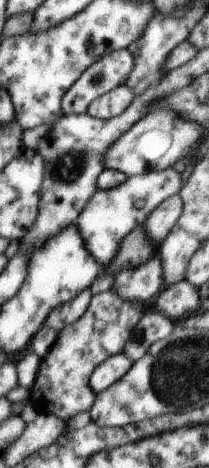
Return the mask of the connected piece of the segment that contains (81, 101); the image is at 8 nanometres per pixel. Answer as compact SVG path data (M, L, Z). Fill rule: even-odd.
M126 49L105 54L89 66L62 97L64 115L79 115L99 96L126 84L134 68L134 55Z

